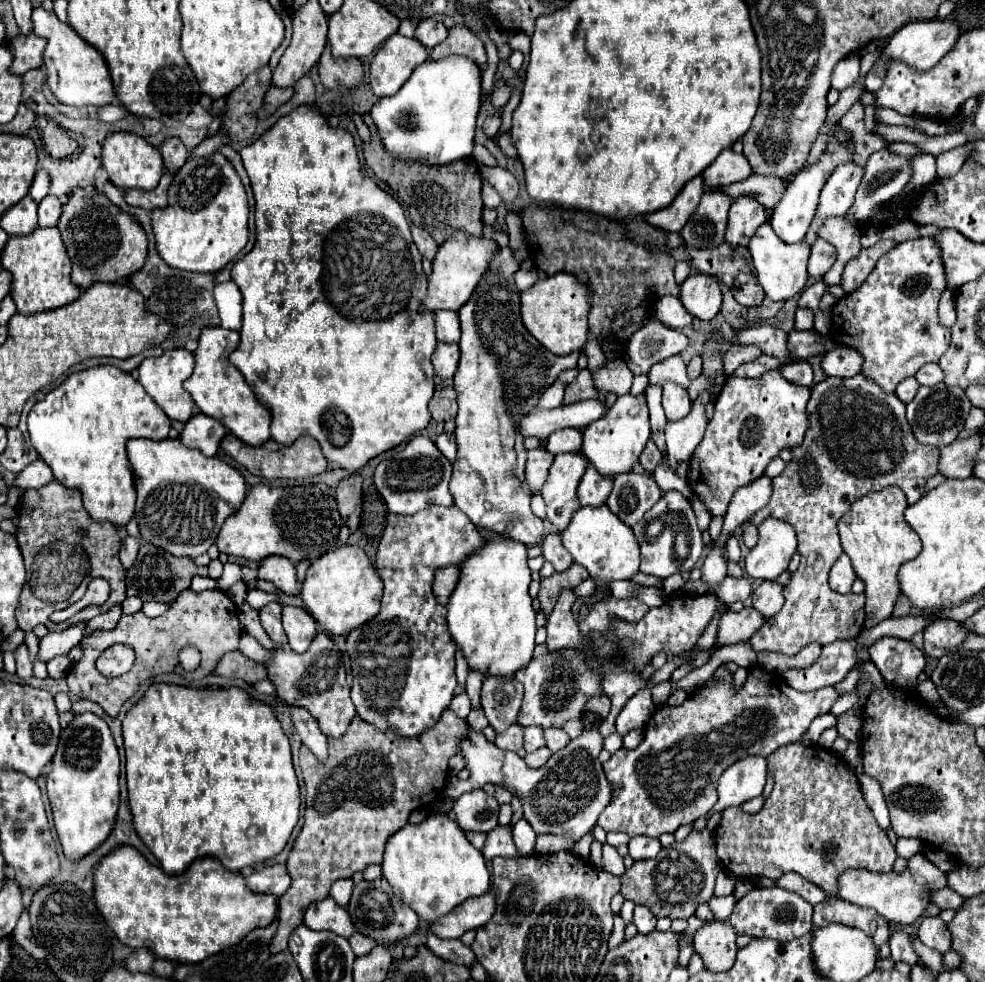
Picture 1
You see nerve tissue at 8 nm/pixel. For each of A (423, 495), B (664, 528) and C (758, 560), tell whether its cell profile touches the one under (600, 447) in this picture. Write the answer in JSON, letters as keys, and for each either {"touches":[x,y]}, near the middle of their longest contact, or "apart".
{"A":"apart","B":"apart","C":"apart"}

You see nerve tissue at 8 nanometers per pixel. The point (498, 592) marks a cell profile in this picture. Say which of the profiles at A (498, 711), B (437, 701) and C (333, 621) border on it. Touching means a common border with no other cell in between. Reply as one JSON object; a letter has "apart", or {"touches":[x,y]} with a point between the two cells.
{"A":{"touches":[498,675]},"B":{"touches":[448,630]},"C":"apart"}

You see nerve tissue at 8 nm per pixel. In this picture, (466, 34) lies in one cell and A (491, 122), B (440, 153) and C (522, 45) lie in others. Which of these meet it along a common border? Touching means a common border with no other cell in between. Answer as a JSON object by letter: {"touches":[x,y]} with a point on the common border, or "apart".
{"A":"apart","B":{"touches":[460,56]},"C":"apart"}

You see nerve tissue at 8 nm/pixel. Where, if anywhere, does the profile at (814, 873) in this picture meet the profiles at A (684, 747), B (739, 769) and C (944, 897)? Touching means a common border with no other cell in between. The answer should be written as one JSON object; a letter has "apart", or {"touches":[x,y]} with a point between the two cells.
{"A":{"touches":[781,746]},"B":{"touches":[766,766]},"C":"apart"}

